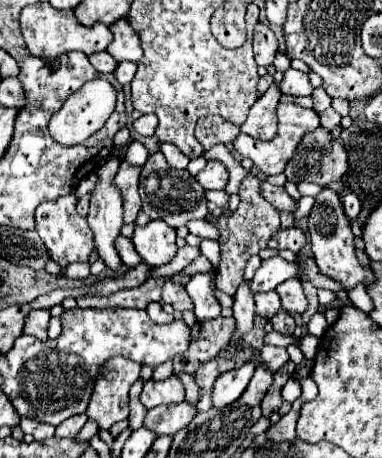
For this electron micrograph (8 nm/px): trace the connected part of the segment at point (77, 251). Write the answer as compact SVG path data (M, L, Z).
M62 196L58 200L52 202L44 202L38 208L38 216L36 216L36 232L40 234L48 256L60 266L60 272L64 272L64 268L72 262L88 262L94 246L92 246L92 230L86 222L84 216L80 216L76 212L76 196Z

